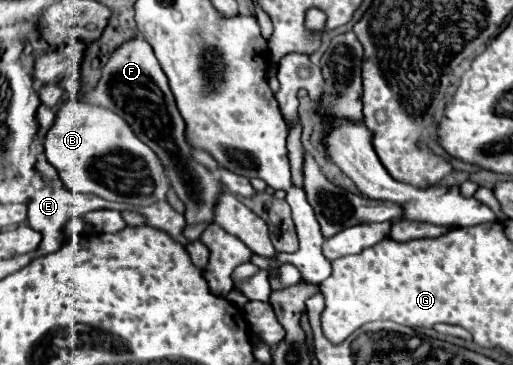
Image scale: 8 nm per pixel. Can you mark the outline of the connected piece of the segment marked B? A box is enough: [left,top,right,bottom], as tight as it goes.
[44,102,170,208]

